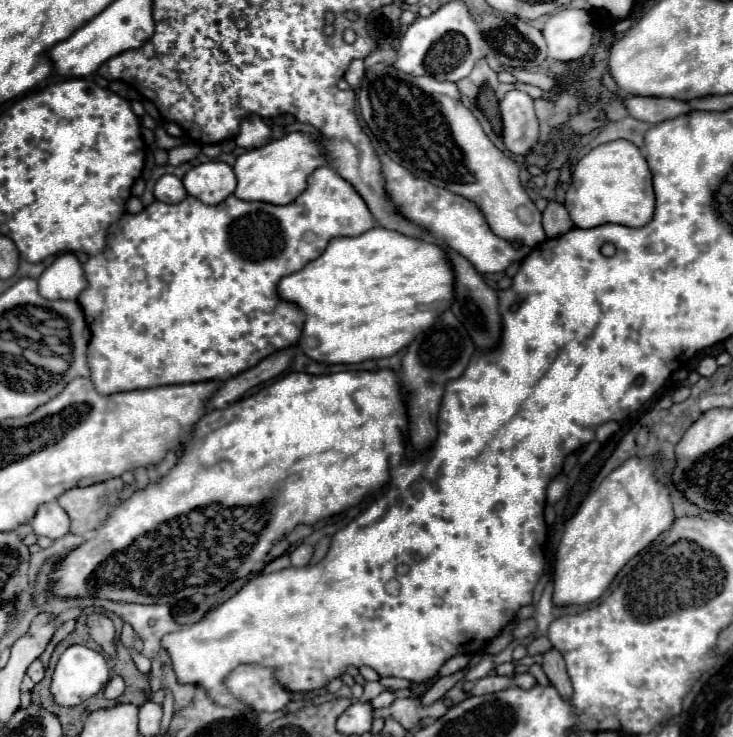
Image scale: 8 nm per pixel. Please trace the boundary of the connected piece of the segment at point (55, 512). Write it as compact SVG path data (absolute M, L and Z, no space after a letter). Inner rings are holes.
M50 501L50 503L44 503L38 507L30 525L36 535L60 539L70 531L70 517L56 501Z

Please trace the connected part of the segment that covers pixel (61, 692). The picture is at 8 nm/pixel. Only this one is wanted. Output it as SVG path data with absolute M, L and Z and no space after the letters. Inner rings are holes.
M72 645L58 659L54 675L52 675L52 687L50 689L52 689L58 705L74 707L74 705L80 705L84 699L102 691L102 687L108 683L108 679L110 679L108 665L106 665L106 659L102 653L92 651L88 647L82 647L82 645Z

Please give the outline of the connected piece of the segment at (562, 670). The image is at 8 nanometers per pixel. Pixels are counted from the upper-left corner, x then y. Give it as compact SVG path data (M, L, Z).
M552 647L542 657L544 657L542 667L544 667L544 673L548 675L550 683L558 689L558 693L562 697L568 699L572 695L572 685L570 685L570 679L568 679L568 673L566 673L566 663L564 663L562 653Z

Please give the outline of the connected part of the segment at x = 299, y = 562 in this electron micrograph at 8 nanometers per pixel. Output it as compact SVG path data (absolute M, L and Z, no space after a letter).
M302 543L298 545L292 553L290 553L290 559L292 559L292 565L294 567L306 567L310 563L310 557L314 553L314 547L308 545L308 543Z

